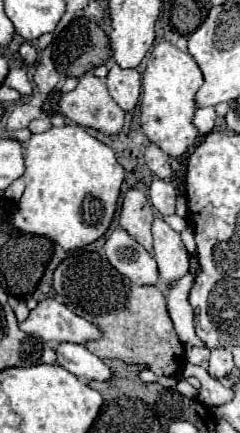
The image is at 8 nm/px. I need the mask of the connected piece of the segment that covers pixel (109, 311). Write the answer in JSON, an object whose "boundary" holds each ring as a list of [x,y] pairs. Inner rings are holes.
{"boundary":[[[87,249],[65,257],[53,275],[57,297],[75,315],[101,329],[101,339],[83,343],[99,359],[119,359],[127,365],[149,365],[157,375],[177,375],[183,361],[183,345],[171,327],[165,295],[155,285],[135,285],[103,261],[103,255]]]}

